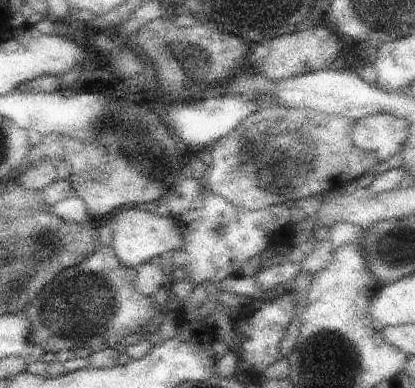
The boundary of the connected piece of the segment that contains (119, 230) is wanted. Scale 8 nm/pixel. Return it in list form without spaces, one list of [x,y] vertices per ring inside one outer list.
[[[137,206],[121,208],[110,218],[113,230],[113,248],[122,265],[136,270],[144,263],[173,254],[184,247],[182,231],[176,218],[138,209]]]

